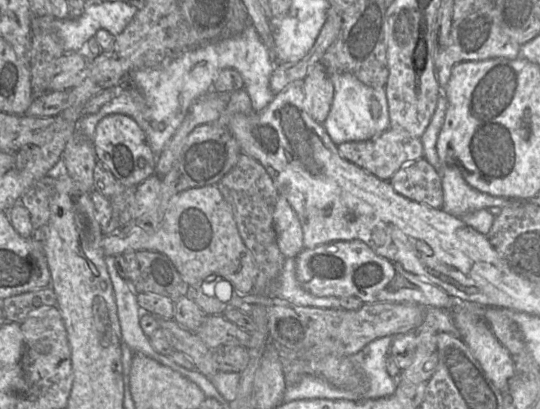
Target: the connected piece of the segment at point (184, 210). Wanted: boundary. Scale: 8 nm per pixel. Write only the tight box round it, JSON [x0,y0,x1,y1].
[102,185,255,296]

